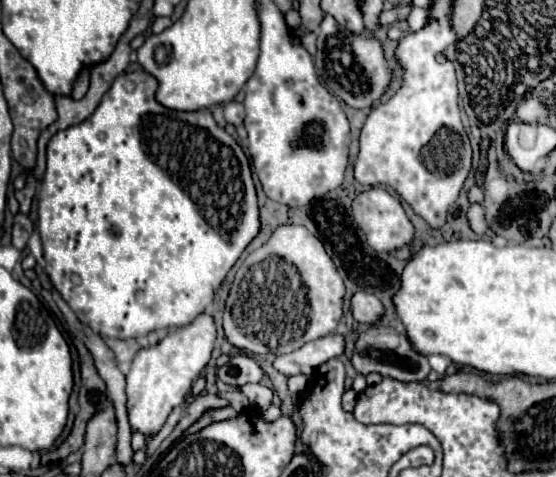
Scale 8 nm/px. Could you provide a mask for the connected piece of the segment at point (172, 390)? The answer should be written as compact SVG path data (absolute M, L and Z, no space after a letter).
M211 314L197 316L191 324L169 332L155 346L141 348L127 374L127 410L129 424L133 430L143 432L145 436L159 432L165 424L169 412L179 406L185 394L191 390L191 384L199 378L203 368L207 366L211 352L217 340L217 326Z

